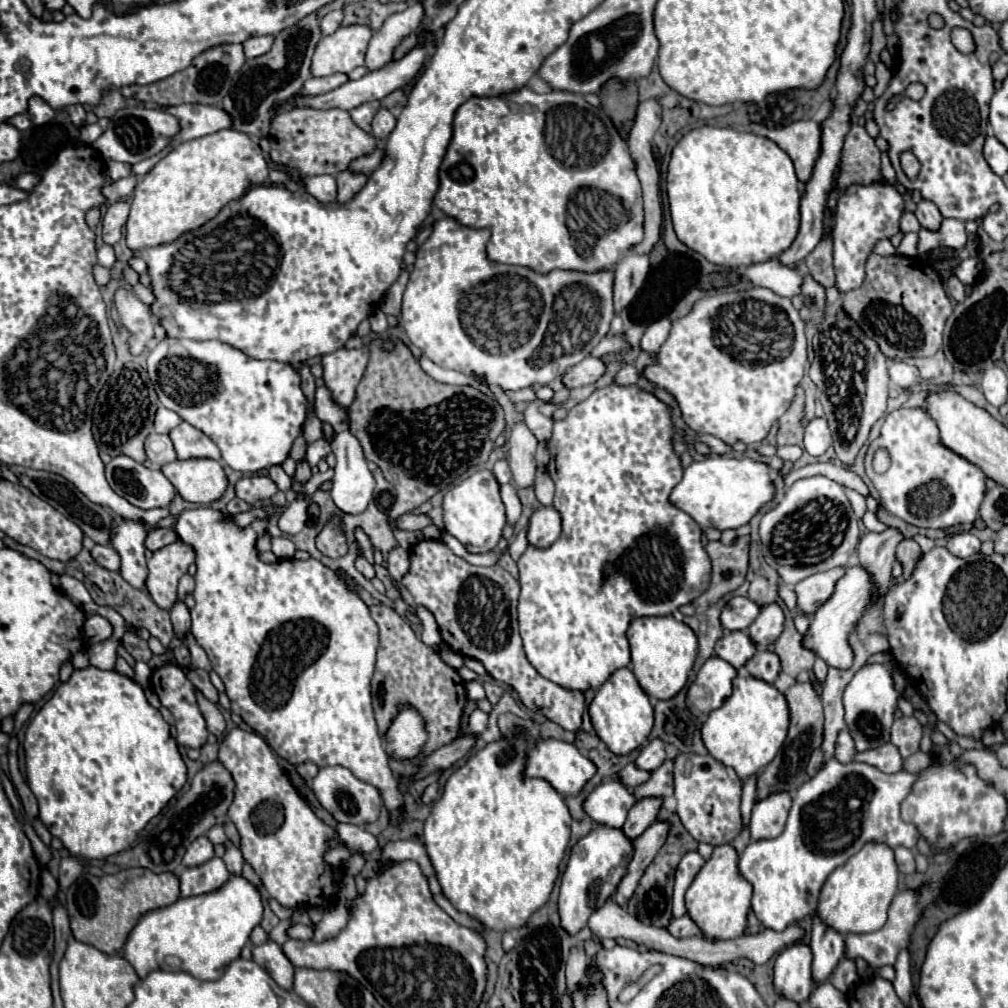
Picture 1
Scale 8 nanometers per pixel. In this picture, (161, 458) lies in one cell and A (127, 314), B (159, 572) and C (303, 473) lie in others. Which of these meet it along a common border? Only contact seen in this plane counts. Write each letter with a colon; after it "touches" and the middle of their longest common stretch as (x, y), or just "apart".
A: apart
B: apart
C: apart

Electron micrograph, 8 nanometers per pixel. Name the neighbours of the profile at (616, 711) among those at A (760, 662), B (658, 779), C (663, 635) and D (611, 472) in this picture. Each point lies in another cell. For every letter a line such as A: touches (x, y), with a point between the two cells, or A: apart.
A: apart
B: apart
C: touches (639, 683)
D: touches (611, 675)

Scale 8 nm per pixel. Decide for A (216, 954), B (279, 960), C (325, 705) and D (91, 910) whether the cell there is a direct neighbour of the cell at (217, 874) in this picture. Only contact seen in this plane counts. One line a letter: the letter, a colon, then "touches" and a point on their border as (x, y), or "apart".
A: touches (207, 892)
B: apart
C: apart
D: touches (179, 885)

